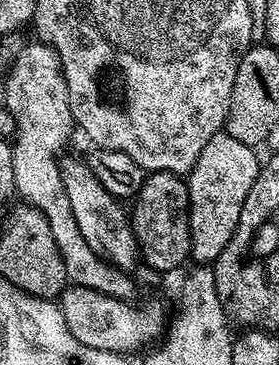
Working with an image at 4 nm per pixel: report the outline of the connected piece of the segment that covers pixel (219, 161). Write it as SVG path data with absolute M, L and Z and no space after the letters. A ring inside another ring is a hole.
M224 131L213 136L209 173L204 173L201 167L188 174L189 187L189 226L191 227L192 260L197 263L212 263L227 247L227 243L235 235L239 215L243 211L243 203L251 191L259 172L259 160L254 146L239 143L229 133Z

